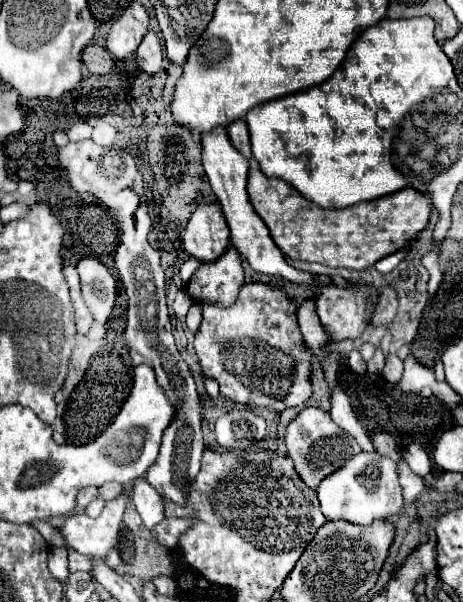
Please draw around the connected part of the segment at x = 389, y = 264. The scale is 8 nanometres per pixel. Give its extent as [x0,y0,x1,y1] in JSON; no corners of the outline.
[375,248,410,272]

